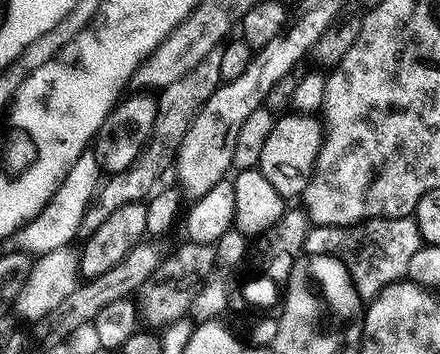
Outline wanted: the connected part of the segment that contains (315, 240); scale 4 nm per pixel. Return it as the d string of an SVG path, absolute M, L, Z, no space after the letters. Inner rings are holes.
M373 217L358 225L312 225L304 240L303 252L337 257L350 271L361 302L367 303L390 283L407 278L410 259L421 244L420 232L412 217Z

